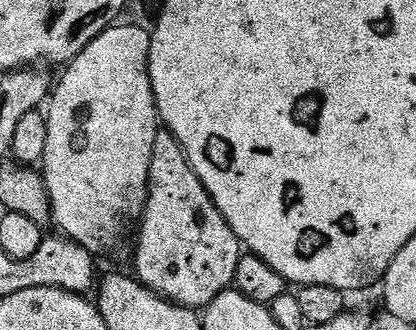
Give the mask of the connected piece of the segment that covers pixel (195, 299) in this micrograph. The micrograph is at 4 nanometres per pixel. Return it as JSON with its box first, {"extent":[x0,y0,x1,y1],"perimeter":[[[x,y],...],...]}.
{"extent":[134,131,242,311],"perimeter":[[[167,131],[157,132],[154,139],[148,198],[139,229],[134,277],[159,297],[187,309],[203,311],[217,295],[233,288],[234,270],[242,256],[240,240],[218,211],[194,167],[190,167],[178,139]]]}

